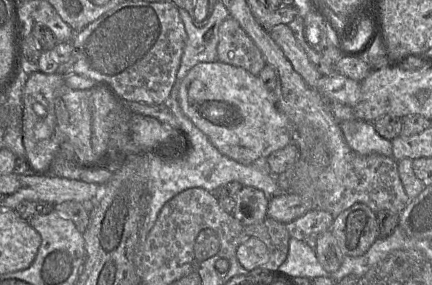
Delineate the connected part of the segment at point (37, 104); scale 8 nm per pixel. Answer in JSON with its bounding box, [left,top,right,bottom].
[22,71,95,173]

